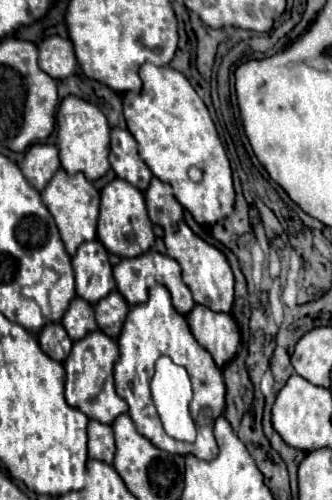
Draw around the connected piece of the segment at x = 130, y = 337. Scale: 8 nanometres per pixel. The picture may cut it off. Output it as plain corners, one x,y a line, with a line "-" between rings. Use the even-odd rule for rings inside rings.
156,284
150,288
150,296
144,304
136,304
130,308
128,312
128,320
124,322
122,334
118,338
118,346
120,346
120,360
114,366
114,380
116,380
116,392
128,402
130,410
130,418
136,424
136,430
152,440
152,444
156,444
156,448
172,452
172,454
194,454
196,458
202,460
212,460
218,454
218,446
214,440
214,422
216,418
224,412
224,396
226,396
226,388
224,388
224,378
220,368
214,364
212,356
194,340
188,322
182,314
178,314
170,302
170,294
164,286
-
160,356
168,356
174,364
184,366
190,380
192,380
192,390
194,390
194,410
202,410
202,428
198,432
196,442
186,444
186,442
178,442
172,440
164,428
162,422
156,414
152,396
150,396
150,380
154,374
154,362

